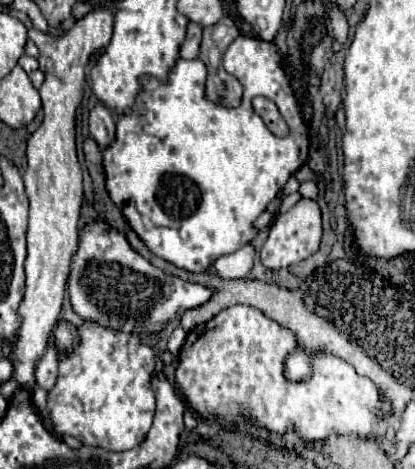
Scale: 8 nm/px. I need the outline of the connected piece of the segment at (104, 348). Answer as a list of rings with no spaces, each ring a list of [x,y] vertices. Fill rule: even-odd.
[[[84,320],[84,324],[78,328],[78,338],[78,346],[60,360],[56,384],[52,390],[48,390],[48,414],[56,434],[74,436],[86,446],[98,446],[110,452],[124,452],[136,448],[146,438],[156,410],[152,374],[158,354],[154,344],[148,342],[144,336],[112,330],[90,320]]]

